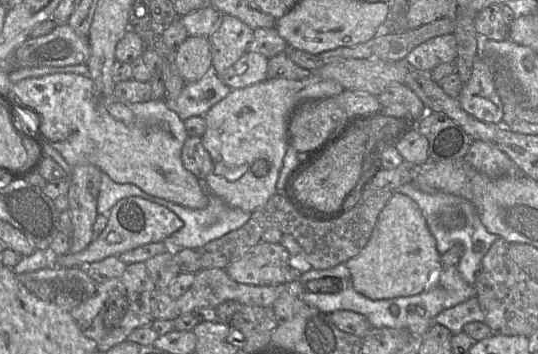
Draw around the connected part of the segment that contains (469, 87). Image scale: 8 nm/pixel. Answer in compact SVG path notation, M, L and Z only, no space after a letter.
M475 59L472 74L458 99L462 108L476 119L486 123L502 123L504 104L496 91L488 59Z

